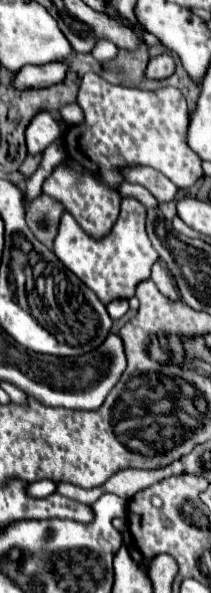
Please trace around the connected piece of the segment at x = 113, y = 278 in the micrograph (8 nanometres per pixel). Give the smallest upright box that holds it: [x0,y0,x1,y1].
[52,198,158,304]

